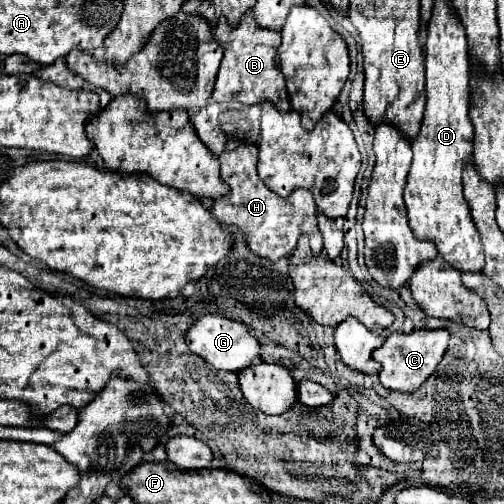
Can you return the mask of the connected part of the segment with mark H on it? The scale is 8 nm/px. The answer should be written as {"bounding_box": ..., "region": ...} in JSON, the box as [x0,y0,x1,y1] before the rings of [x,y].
{"bounding_box":[213,144,317,260],"region":[[[241,144],[235,150],[225,150],[219,154],[221,162],[221,180],[229,186],[229,194],[225,198],[217,198],[213,202],[213,216],[223,222],[237,226],[245,232],[249,248],[261,258],[279,260],[291,254],[297,246],[297,240],[303,232],[311,234],[315,230],[317,206],[313,202],[313,194],[307,190],[293,190],[289,198],[281,198],[269,190],[261,178],[257,176],[258,148],[254,144]]]}

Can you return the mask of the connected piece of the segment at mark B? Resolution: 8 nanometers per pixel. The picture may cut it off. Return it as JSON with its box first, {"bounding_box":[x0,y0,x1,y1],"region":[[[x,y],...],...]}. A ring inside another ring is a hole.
{"bounding_box":[213,8,291,112],"region":[[[251,8],[235,28],[229,26],[225,18],[221,18],[221,22],[217,22],[217,26],[213,28],[213,36],[223,46],[223,60],[213,90],[213,98],[217,102],[223,102],[225,96],[231,94],[245,104],[261,104],[265,100],[271,100],[283,112],[291,108],[289,94],[285,90],[285,78],[281,78],[281,72],[277,70],[277,62],[275,62],[275,54],[281,44],[279,32],[271,32],[257,26]]]}

